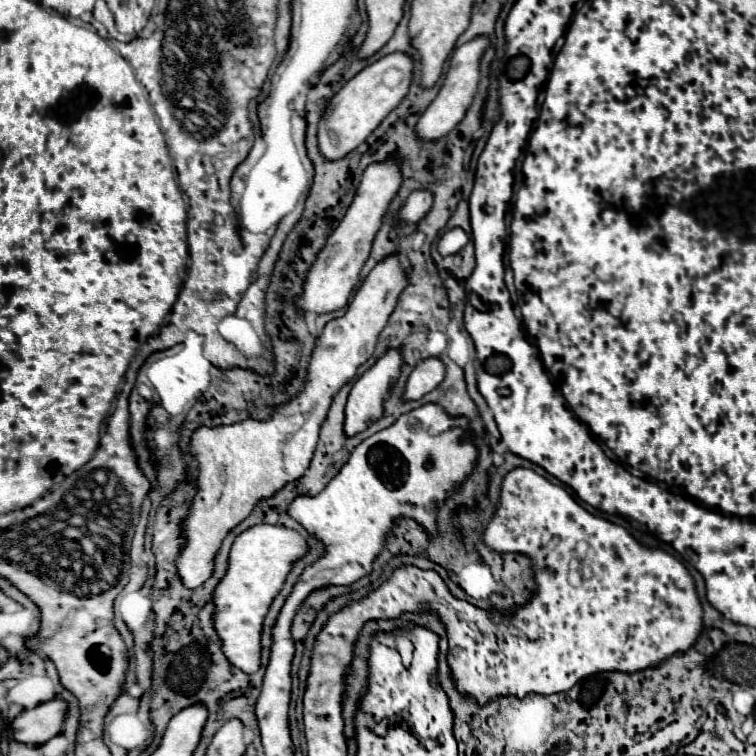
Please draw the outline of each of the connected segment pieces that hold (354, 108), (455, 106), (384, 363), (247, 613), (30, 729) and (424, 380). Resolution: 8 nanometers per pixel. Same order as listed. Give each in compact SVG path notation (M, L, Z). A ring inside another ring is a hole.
M395 53L367 65L359 75L349 79L345 87L329 101L319 121L317 141L321 155L329 161L337 161L355 151L407 95L411 73L413 73L413 59Z
M475 37L473 41L461 45L455 49L451 63L449 63L449 71L445 73L445 83L439 91L439 95L435 97L435 101L423 111L423 115L419 117L417 125L415 125L415 135L423 141L437 141L441 137L445 137L467 113L467 107L473 101L473 95L477 91L479 85L479 59L483 55L483 51L487 49L489 39L487 37Z
M389 349L377 363L353 383L345 407L345 433L351 437L383 417L383 399L401 371L401 351Z
M255 525L239 533L229 551L229 565L223 579L213 589L213 629L221 641L221 651L233 667L253 673L259 669L261 625L273 597L281 591L283 581L299 557L307 551L305 539L287 527Z
M51 699L33 709L21 711L11 723L13 739L25 745L43 745L61 731L67 703L63 699Z
M437 357L421 361L409 375L401 401L417 401L429 391L433 391L445 377L445 365Z

